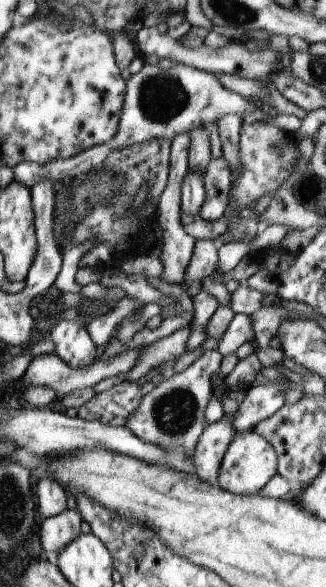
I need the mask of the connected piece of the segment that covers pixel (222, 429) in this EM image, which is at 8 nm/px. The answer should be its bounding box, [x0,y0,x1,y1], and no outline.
[194,416,236,484]

